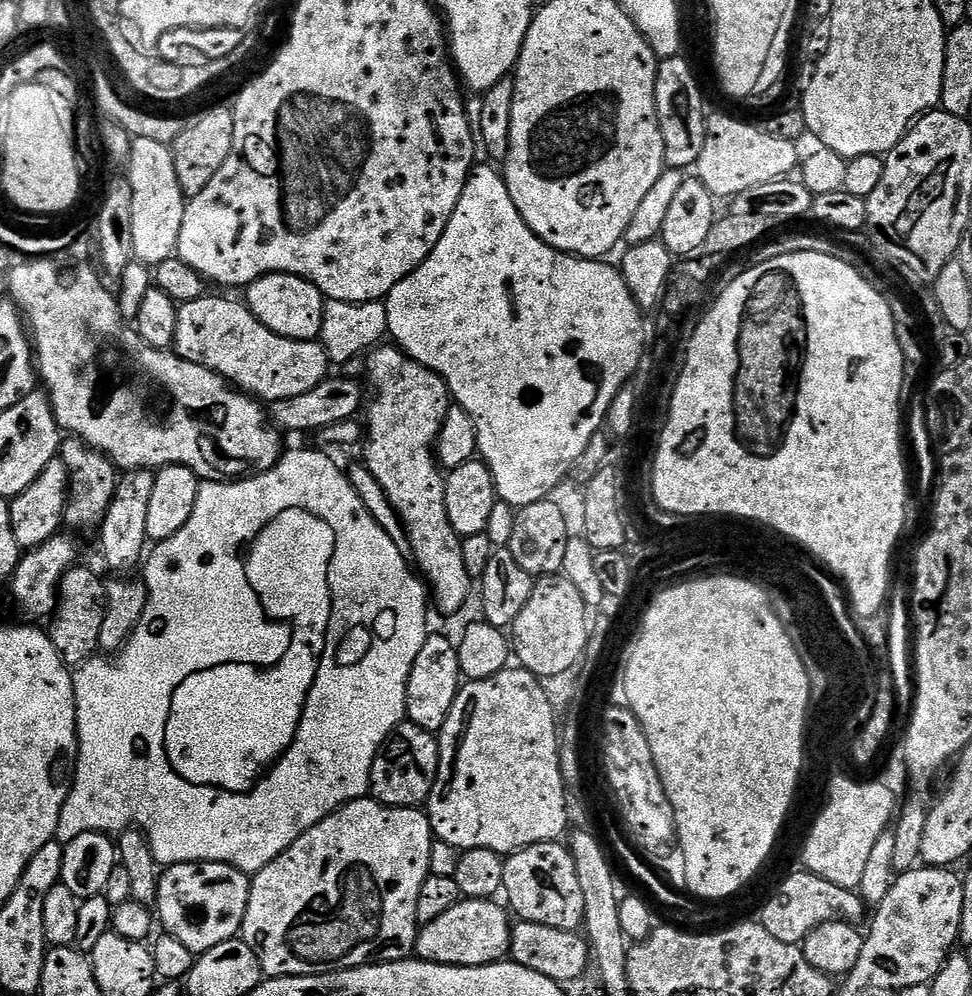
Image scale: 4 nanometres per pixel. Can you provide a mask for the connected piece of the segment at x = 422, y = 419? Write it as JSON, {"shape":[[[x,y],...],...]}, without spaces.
{"shape":[[[376,346],[367,353],[368,358],[368,376],[372,379],[372,388],[376,391],[376,397],[367,405],[368,420],[366,419],[366,443],[363,445],[364,456],[362,456],[363,463],[368,465],[370,474],[374,474],[374,478],[378,478],[378,486],[382,486],[382,490],[386,490],[386,498],[390,498],[390,502],[394,506],[394,510],[400,515],[400,520],[404,523],[404,529],[408,532],[408,537],[412,543],[412,556],[414,560],[420,563],[419,571],[422,573],[423,579],[426,581],[427,587],[430,589],[431,599],[444,612],[456,612],[468,600],[468,595],[473,595],[474,580],[469,576],[466,570],[466,558],[462,558],[462,546],[464,541],[461,536],[456,533],[454,526],[450,526],[450,518],[446,514],[446,490],[444,489],[444,482],[446,479],[445,473],[442,471],[435,454],[436,439],[440,437],[440,431],[444,425],[444,419],[450,407],[450,393],[448,391],[448,384],[445,382],[437,372],[431,372],[426,366],[422,366],[419,362],[409,356],[403,348],[399,346],[391,346],[392,348],[382,348],[383,346]]]}

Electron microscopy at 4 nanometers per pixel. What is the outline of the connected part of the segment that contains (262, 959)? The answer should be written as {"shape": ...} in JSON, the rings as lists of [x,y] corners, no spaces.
{"shape":[[[375,798],[351,800],[336,812],[330,813],[322,822],[310,826],[274,862],[270,862],[261,872],[251,877],[252,889],[250,902],[246,906],[246,918],[242,929],[242,939],[248,943],[258,956],[263,975],[268,978],[277,976],[321,976],[327,972],[341,972],[347,968],[360,968],[373,962],[391,962],[409,959],[416,951],[418,925],[418,894],[422,891],[422,882],[430,875],[430,854],[432,853],[432,823],[428,821],[427,811],[415,808],[392,808]]]}

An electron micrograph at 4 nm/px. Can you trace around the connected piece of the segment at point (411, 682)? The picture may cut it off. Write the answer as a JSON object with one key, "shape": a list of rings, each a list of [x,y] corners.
{"shape":[[[436,632],[429,633],[415,658],[414,666],[411,667],[410,678],[407,682],[406,716],[411,723],[433,734],[445,724],[462,686],[457,650],[458,646],[453,639],[451,641],[448,637]]]}

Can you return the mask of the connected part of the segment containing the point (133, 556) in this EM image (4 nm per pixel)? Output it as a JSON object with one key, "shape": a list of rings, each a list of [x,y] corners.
{"shape":[[[134,468],[125,471],[123,475],[116,481],[116,493],[110,502],[110,506],[104,515],[104,521],[98,526],[100,532],[100,552],[104,555],[104,560],[113,568],[113,573],[128,574],[136,563],[139,565],[145,559],[146,547],[149,543],[148,535],[146,534],[146,513],[150,507],[150,497],[154,491],[154,482],[156,481],[156,472],[150,468]]]}

